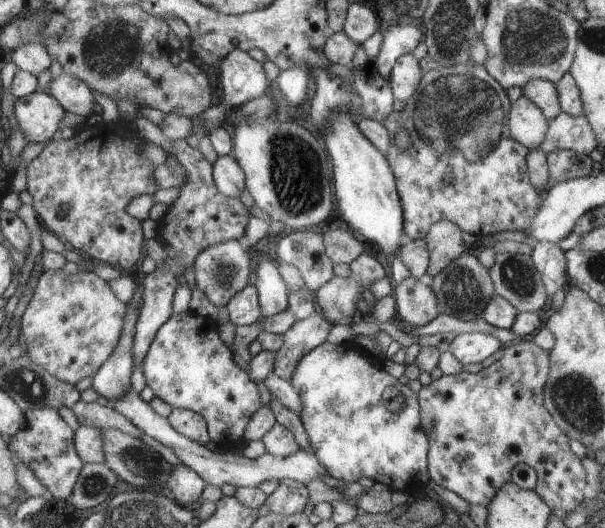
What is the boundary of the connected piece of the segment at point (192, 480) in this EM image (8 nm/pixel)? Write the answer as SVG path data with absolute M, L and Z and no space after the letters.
M179 463L172 467L166 485L177 503L188 506L193 501L200 500L206 483L193 469Z

